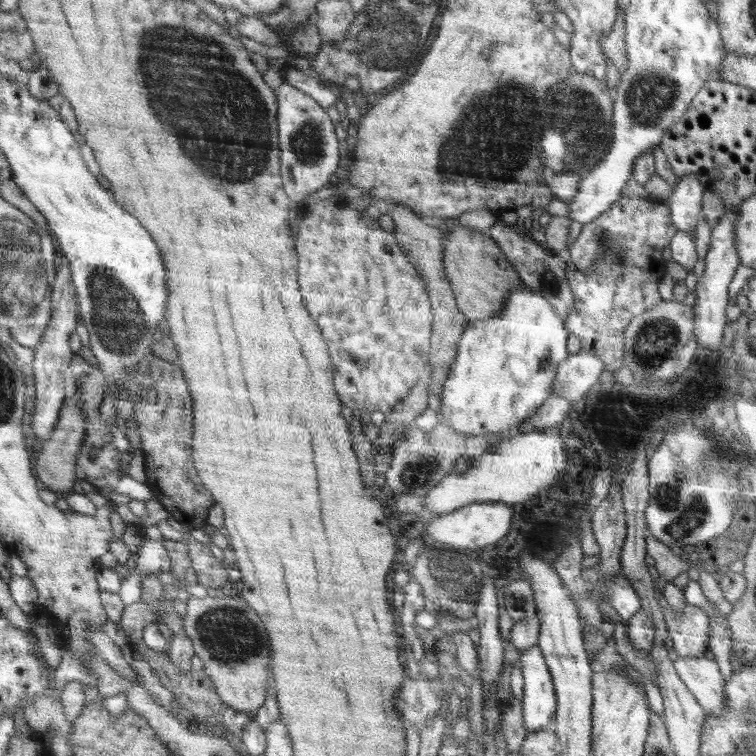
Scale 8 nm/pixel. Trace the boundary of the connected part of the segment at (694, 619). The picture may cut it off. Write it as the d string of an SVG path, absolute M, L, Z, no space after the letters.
M686 603L684 610L676 614L674 609L667 605L664 608L663 619L672 638L672 648L678 657L708 655L708 615L702 608Z

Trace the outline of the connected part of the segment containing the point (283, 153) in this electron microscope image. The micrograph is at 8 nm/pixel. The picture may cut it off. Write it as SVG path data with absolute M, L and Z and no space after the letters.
M282 83L278 88L278 138L280 138L280 176L290 200L302 202L308 194L326 186L334 176L340 158L334 124L321 103L298 87Z

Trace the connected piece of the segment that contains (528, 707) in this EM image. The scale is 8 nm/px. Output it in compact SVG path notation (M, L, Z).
M535 644L523 650L520 664L524 726L528 733L551 728L556 721L556 687L541 647Z

